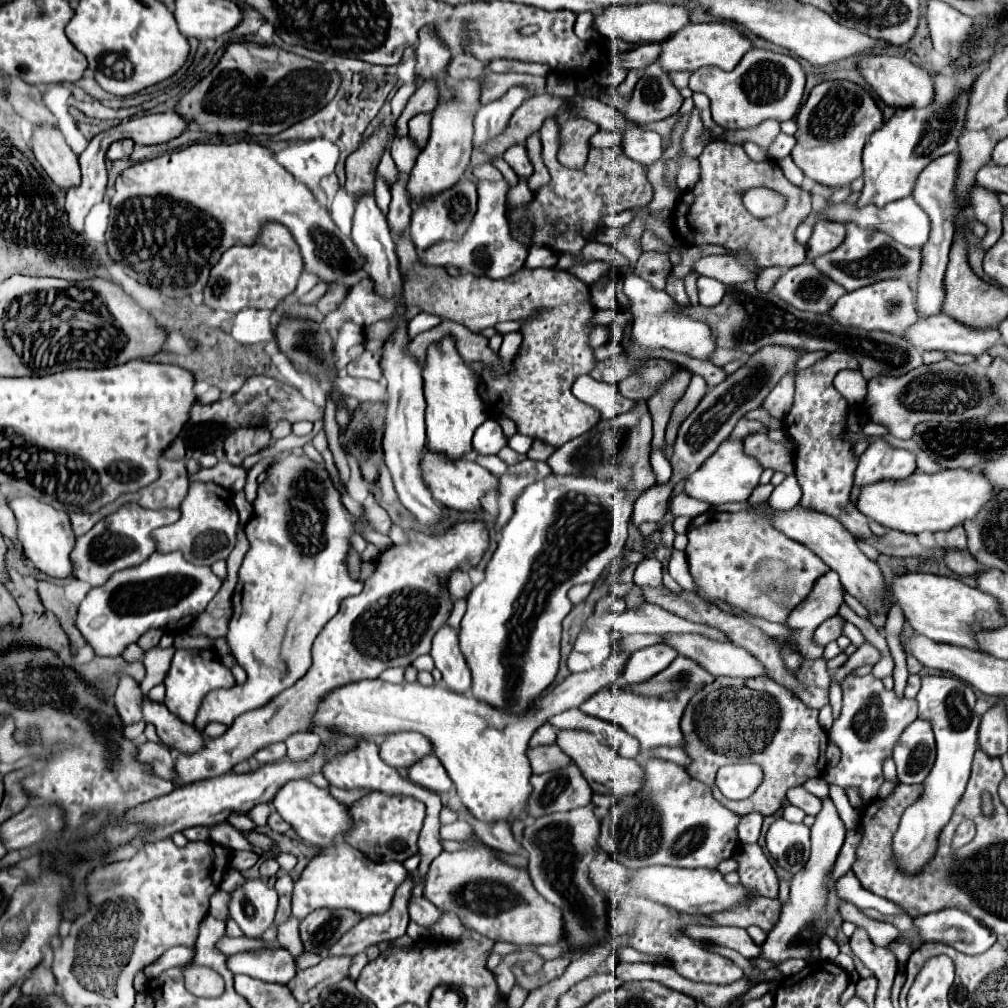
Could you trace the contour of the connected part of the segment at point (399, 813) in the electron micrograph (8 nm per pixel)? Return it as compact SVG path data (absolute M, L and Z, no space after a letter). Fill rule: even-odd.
M370 793L350 807L352 829L346 831L344 839L354 849L360 849L366 857L370 857L376 863L382 863L382 861L402 863L408 857L418 853L418 833L422 829L424 811L426 811L426 805L414 797Z

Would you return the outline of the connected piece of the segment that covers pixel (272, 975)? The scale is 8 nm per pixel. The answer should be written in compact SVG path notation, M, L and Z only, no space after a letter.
M262 949L258 953L240 953L228 957L228 969L260 981L286 985L296 973L296 961L286 949Z

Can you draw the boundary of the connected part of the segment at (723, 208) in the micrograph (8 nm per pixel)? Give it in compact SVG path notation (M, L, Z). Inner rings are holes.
M712 141L700 155L700 167L702 175L698 183L694 185L694 189L682 193L682 199L676 205L676 215L672 219L674 229L682 241L692 245L716 243L732 247L734 251L744 249L754 255L754 261L760 267L776 265L782 269L790 269L806 261L806 247L802 247L802 243L796 241L794 231L800 223L806 221L806 217L812 211L810 193L792 185L774 161L754 163L752 159L748 159L742 145ZM750 187L766 187L784 195L786 197L784 217L782 213L778 217L766 219L752 217L742 205L742 193Z

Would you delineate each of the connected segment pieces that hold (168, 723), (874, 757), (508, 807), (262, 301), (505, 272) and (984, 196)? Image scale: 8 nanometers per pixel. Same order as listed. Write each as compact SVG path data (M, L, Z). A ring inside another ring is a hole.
M146 695L142 697L142 715L146 721L156 725L158 737L174 747L180 753L194 753L202 749L204 745L204 735L194 729L194 725L188 725L180 721L176 715L172 715L164 703L156 703L148 699Z
M874 675L864 677L846 677L842 681L844 701L840 717L834 719L834 725L828 731L830 741L840 749L840 763L834 769L828 769L824 779L828 783L840 785L842 789L858 787L864 803L870 803L878 797L878 787L882 785L882 763L886 757L892 757L892 749L900 739L900 733L918 719L916 699L896 697L894 691L886 691L882 681Z
M612 633L612 655L602 667L584 673L572 673L552 693L540 697L532 711L524 715L510 715L494 709L478 699L462 697L444 687L424 687L416 683L386 683L382 679L366 679L340 687L324 697L318 713L314 715L316 727L334 727L340 735L378 737L396 731L418 731L432 743L432 755L440 759L448 777L458 789L462 803L470 813L488 823L500 819L512 823L516 817L526 819L524 801L528 799L530 775L526 749L532 733L548 721L548 717L582 705L596 691L616 683L630 653L620 651L616 645L622 641L620 633Z
M266 223L258 241L252 247L230 247L210 271L210 281L204 289L204 303L212 309L238 313L244 307L274 309L278 301L294 293L298 277L304 269L298 243L282 223Z
M480 181L478 183L478 213L474 215L472 227L466 231L464 239L458 243L438 243L430 247L428 251L420 253L422 263L426 265L454 265L464 269L466 273L474 275L484 275L490 279L504 279L512 273L516 273L526 257L528 257L528 245L516 241L510 235L510 227L506 221L506 193L508 193L508 183L506 181Z
M974 185L968 195L968 205L974 209L974 217L988 229L980 241L980 249L988 251L1002 235L1002 205L998 201L998 193L984 189L982 185Z

